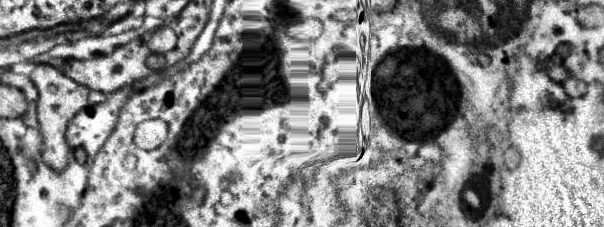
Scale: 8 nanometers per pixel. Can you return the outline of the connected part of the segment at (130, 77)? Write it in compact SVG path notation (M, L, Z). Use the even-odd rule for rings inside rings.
M135 38L129 44L123 44L119 48L115 48L111 54L97 54L93 58L87 60L61 60L61 58L53 58L51 64L59 70L63 70L63 74L67 74L69 78L73 78L75 82L91 88L91 90L101 90L101 92L113 92L119 90L127 84L133 84L135 80L149 76L149 68L145 64L147 58L147 46L145 38Z

